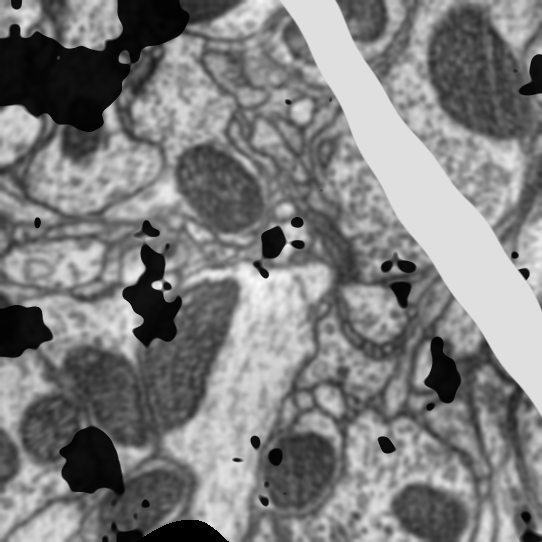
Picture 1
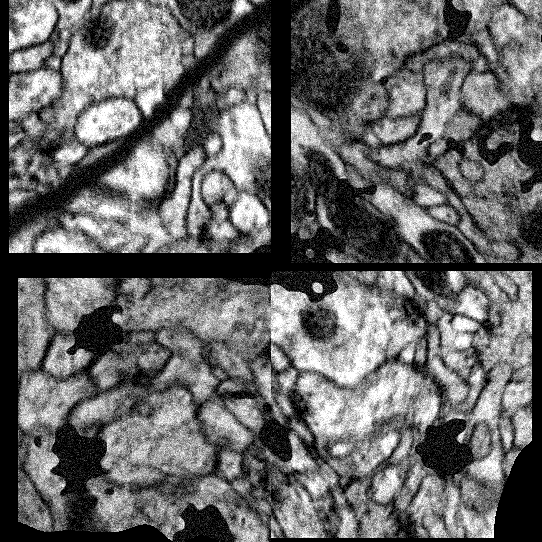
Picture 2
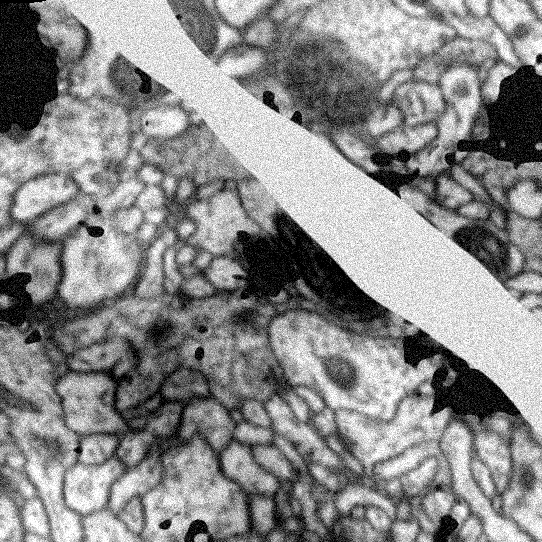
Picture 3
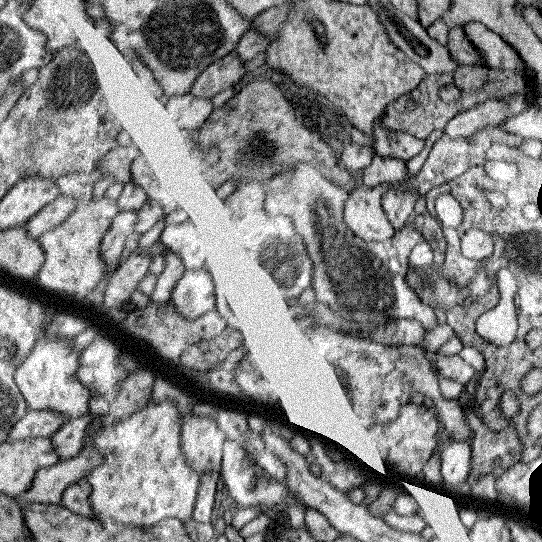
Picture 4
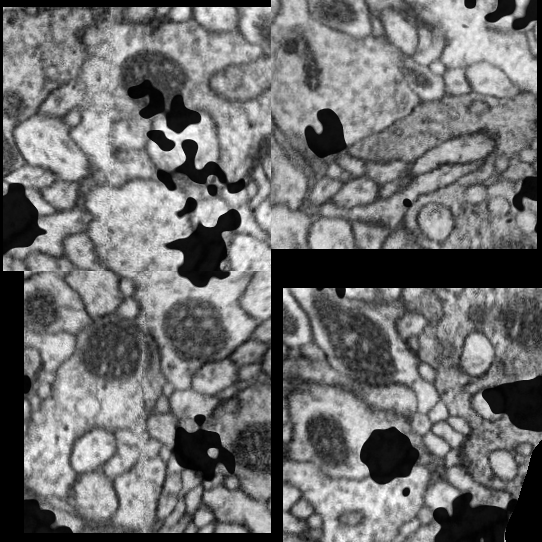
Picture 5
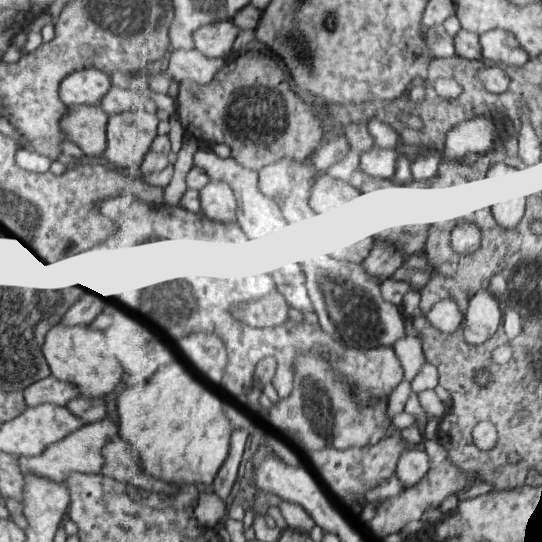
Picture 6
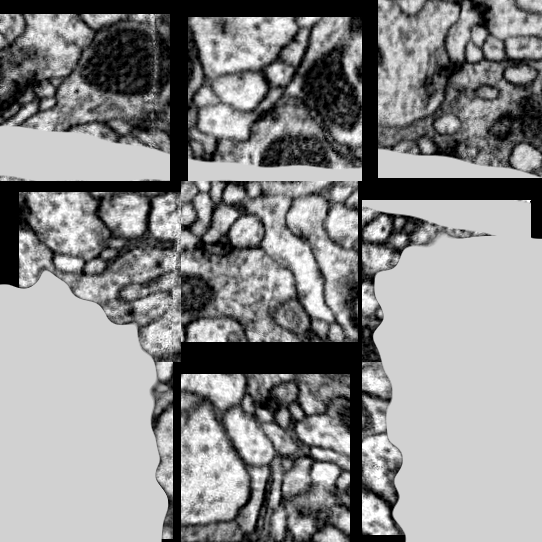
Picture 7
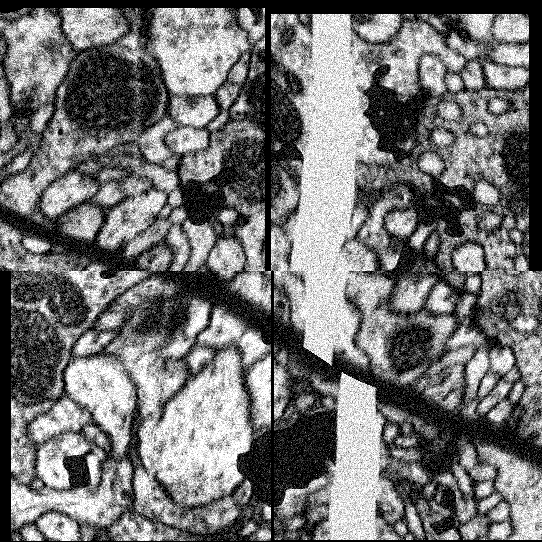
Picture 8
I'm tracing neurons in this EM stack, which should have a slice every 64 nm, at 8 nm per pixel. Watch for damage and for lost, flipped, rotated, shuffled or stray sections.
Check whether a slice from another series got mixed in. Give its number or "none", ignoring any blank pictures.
1

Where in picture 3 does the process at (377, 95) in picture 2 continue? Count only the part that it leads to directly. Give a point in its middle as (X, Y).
(389, 116)

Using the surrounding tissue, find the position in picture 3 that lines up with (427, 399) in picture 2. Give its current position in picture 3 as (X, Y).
(456, 428)

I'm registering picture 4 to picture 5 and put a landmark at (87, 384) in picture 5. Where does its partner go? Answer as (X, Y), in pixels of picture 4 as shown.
(36, 125)

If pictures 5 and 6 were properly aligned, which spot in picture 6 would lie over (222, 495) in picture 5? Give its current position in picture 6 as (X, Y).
(214, 160)

